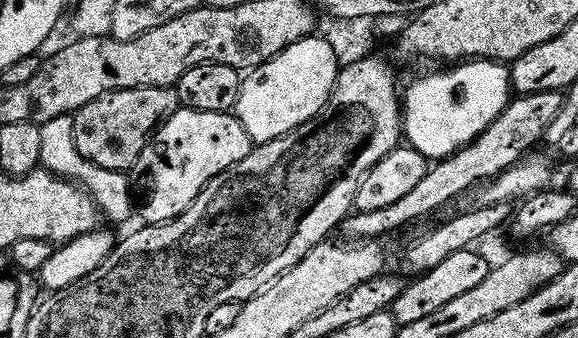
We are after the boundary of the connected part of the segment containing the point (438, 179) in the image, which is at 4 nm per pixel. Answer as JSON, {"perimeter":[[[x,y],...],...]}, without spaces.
{"perimeter":[[[555,89],[514,96],[505,104],[503,111],[499,111],[499,115],[491,119],[486,129],[478,137],[471,139],[471,143],[459,147],[451,155],[434,160],[423,175],[423,179],[419,179],[419,183],[415,183],[415,188],[407,191],[403,199],[387,203],[387,207],[378,207],[375,211],[350,212],[339,226],[339,233],[345,236],[342,238],[349,243],[384,238],[384,233],[393,233],[408,221],[415,221],[435,209],[443,208],[448,201],[455,200],[472,185],[480,186],[490,178],[507,171],[507,167],[522,160],[532,150],[529,148],[536,141],[538,144],[544,138],[547,127],[551,125],[551,119],[559,115],[562,100],[562,94]]]}

